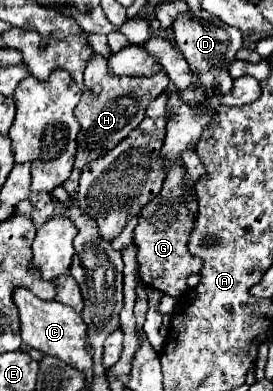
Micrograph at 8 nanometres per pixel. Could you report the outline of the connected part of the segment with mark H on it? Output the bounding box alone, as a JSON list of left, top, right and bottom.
[75,56,169,168]

